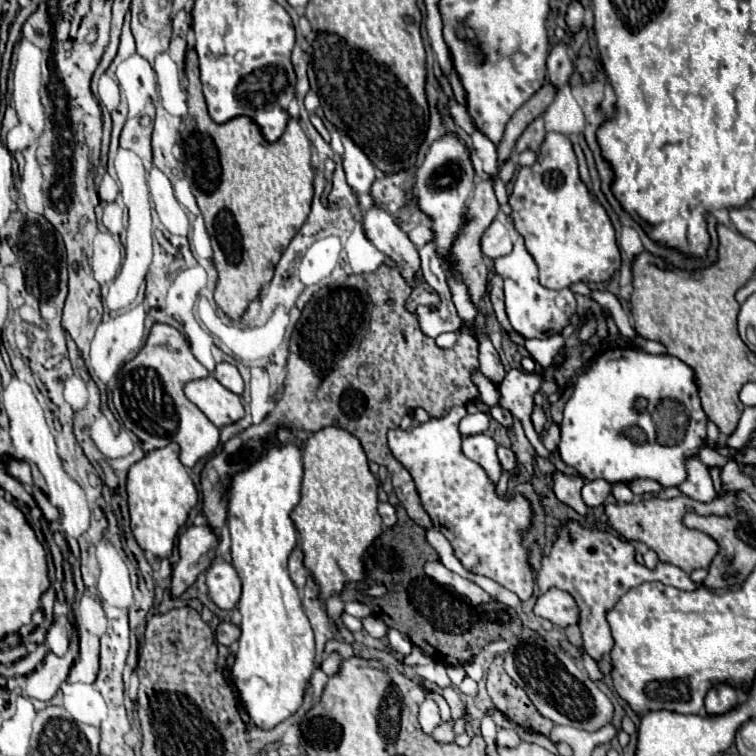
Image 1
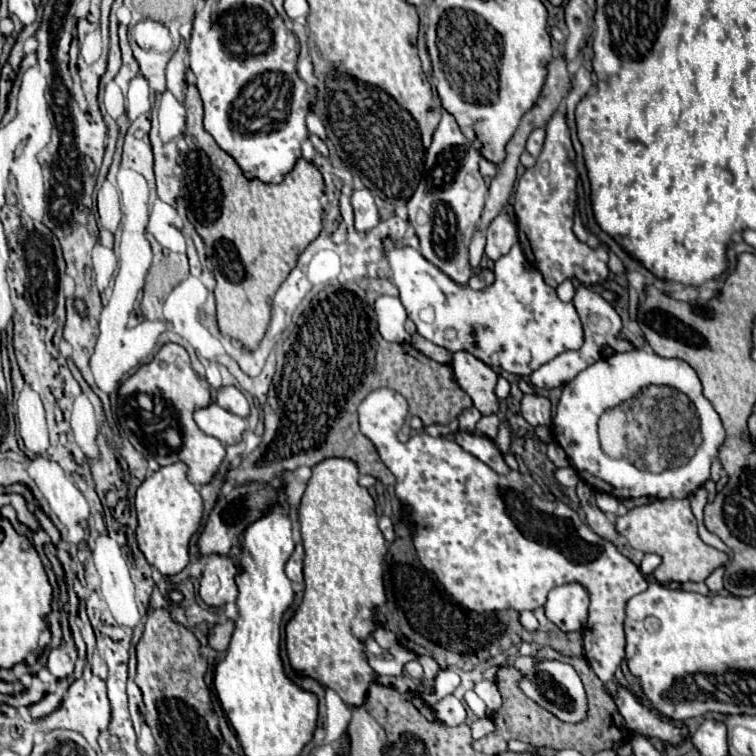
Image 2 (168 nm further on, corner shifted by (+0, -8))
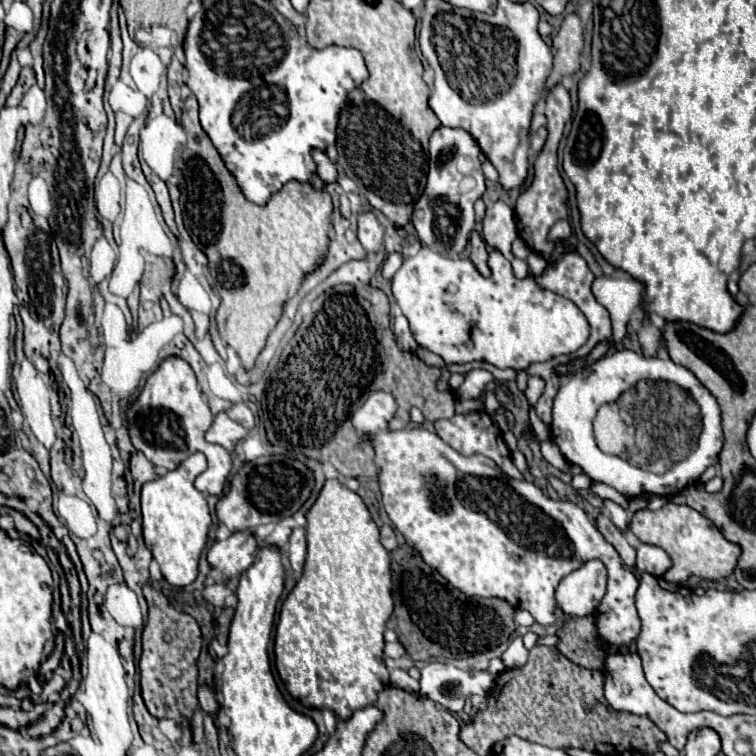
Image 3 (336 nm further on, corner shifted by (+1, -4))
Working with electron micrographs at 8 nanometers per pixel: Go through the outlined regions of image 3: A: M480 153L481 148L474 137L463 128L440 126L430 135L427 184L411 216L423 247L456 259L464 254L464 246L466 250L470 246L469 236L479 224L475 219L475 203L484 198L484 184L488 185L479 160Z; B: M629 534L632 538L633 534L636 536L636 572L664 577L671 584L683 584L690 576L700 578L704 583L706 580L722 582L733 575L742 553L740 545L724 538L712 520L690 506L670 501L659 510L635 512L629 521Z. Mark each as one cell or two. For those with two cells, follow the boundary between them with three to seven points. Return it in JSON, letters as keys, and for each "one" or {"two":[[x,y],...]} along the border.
{"A":"one","B":{"two":[[636,541],[639,540],[658,545],[667,554],[672,563],[663,574],[664,576]]}}

